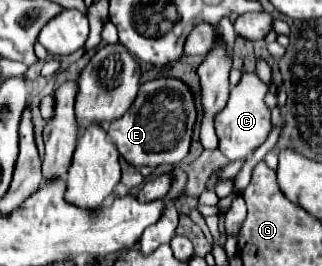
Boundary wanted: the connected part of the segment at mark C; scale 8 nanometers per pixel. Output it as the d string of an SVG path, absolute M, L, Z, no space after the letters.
M244 73L240 83L232 87L228 103L222 111L214 117L214 127L218 135L218 149L228 157L228 161L234 159L246 159L258 145L262 145L270 133L270 109L264 103L268 87L258 79L256 73Z

